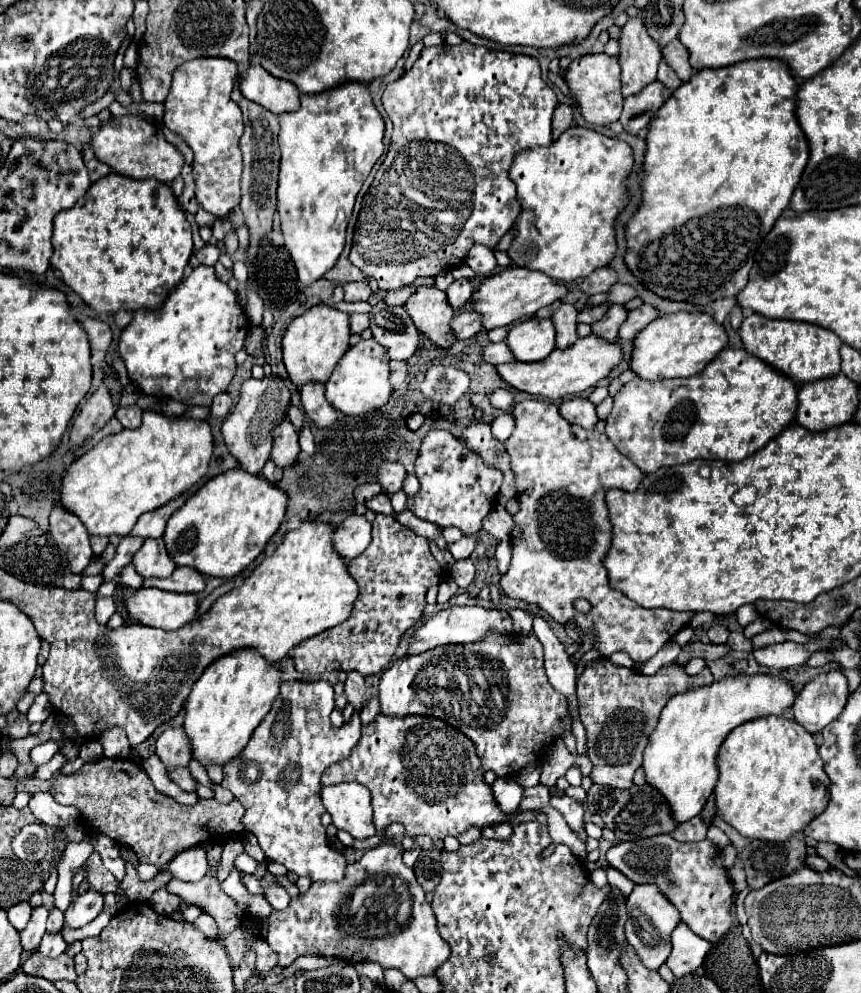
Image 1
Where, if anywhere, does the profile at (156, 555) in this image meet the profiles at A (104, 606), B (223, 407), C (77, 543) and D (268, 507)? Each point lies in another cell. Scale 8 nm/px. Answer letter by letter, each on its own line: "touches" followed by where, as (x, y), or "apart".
A: apart
B: apart
C: apart
D: touches (167, 552)

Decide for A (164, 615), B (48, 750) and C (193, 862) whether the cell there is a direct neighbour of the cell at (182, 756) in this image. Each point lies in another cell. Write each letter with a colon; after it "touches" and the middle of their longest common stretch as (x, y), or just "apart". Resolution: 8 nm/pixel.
A: apart
B: apart
C: apart

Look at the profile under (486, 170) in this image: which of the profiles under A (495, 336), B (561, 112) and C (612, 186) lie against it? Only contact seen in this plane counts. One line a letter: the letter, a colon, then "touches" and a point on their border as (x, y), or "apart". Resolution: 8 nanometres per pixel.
A: apart
B: touches (551, 122)
C: touches (514, 183)

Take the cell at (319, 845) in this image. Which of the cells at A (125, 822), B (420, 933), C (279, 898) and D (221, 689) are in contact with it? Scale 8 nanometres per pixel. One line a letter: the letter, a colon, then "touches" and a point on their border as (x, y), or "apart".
A: touches (242, 815)
B: touches (333, 880)
C: apart
D: touches (270, 709)

